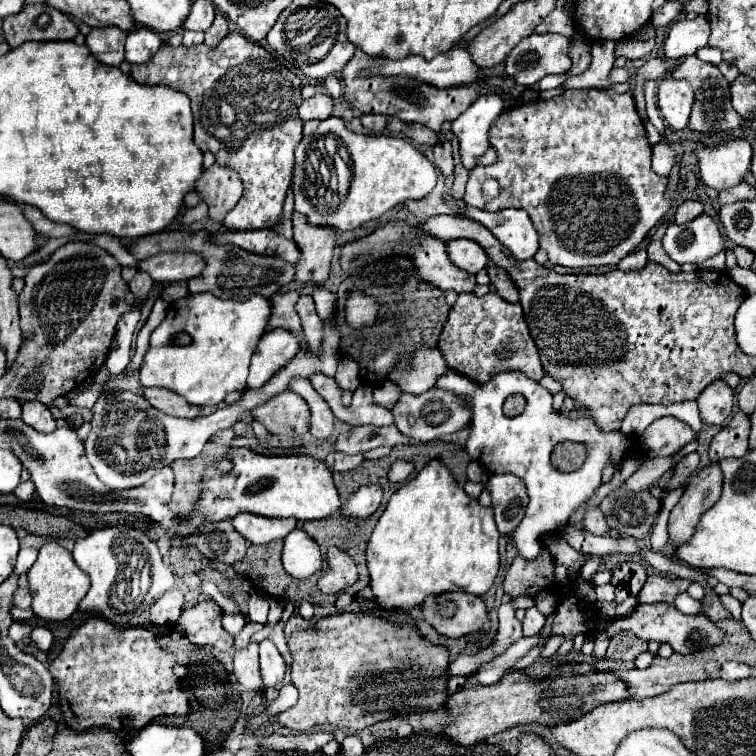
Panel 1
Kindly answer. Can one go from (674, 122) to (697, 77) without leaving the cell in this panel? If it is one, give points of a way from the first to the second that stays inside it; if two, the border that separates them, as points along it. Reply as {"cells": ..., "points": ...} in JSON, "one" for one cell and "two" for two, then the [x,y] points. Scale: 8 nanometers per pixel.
{"cells":"two","points":[[670,76],[674,79],[681,79],[687,81],[688,85],[691,85],[691,88],[694,90],[694,104],[691,110],[688,127]]}

